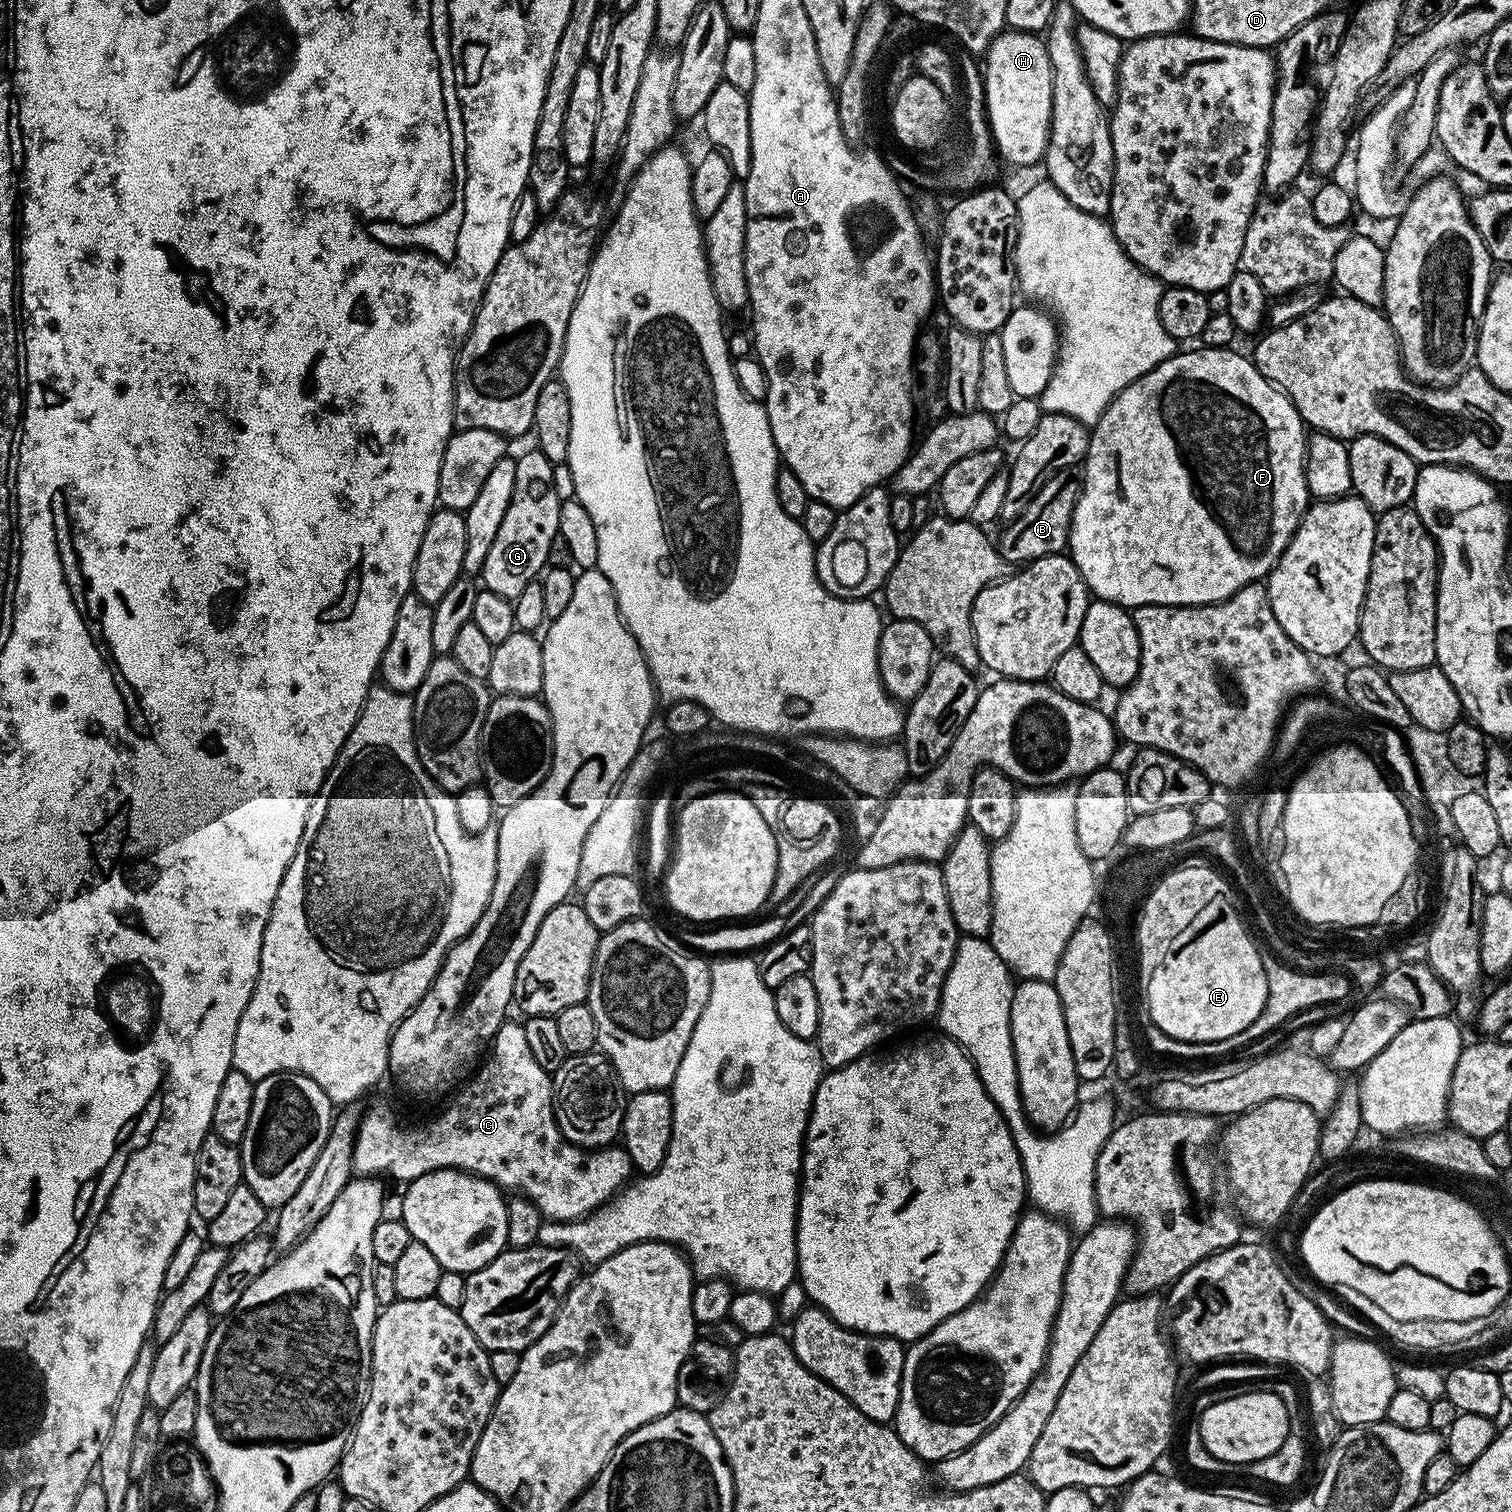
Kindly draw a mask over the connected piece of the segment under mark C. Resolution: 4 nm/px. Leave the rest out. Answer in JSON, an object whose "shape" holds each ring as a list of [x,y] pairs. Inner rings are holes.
{"shape":[[[505,1022],[496,1032],[487,1059],[455,1089],[453,1100],[425,1124],[400,1124],[399,1114],[390,1105],[370,1105],[368,1113],[365,1111],[356,1125],[352,1171],[360,1178],[380,1178],[383,1172],[389,1172],[394,1179],[407,1182],[434,1170],[457,1168],[460,1172],[471,1172],[483,1180],[491,1180],[501,1190],[516,1188],[512,1190],[532,1200],[541,1216],[549,1221],[580,1220],[589,1216],[629,1183],[634,1169],[623,1147],[589,1150],[572,1144],[561,1134],[552,1109],[552,1081],[550,1073],[542,1070],[542,1066],[534,1062],[534,1054],[530,1054],[523,1023]]]}

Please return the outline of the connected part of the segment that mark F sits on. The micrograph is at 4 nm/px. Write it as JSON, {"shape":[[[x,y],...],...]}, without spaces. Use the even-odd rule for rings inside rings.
{"shape":[[[1200,346],[1197,352],[1177,351],[1175,356],[1172,356],[1169,360],[1162,362],[1158,366],[1154,366],[1154,370],[1142,374],[1142,378],[1138,378],[1133,384],[1122,389],[1122,391],[1112,399],[1108,409],[1100,415],[1100,421],[1091,429],[1088,437],[1088,455],[1085,456],[1082,461],[1084,485],[1080,491],[1078,502],[1074,506],[1066,552],[1078,566],[1085,586],[1088,587],[1089,593],[1091,593],[1095,599],[1109,600],[1112,604],[1120,604],[1129,610],[1141,608],[1144,604],[1171,604],[1173,606],[1217,604],[1219,600],[1229,600],[1238,590],[1242,590],[1242,586],[1263,581],[1268,573],[1271,572],[1273,566],[1278,562],[1278,558],[1282,558],[1282,554],[1286,550],[1290,538],[1296,532],[1296,528],[1300,525],[1300,520],[1304,517],[1304,512],[1310,503],[1310,493],[1306,486],[1306,474],[1304,473],[1304,462],[1308,454],[1306,425],[1304,421],[1300,419],[1298,410],[1293,406],[1292,401],[1288,399],[1288,395],[1281,392],[1275,384],[1271,384],[1270,381],[1258,371],[1256,365],[1252,363],[1247,355],[1239,356],[1238,353],[1232,351],[1233,349],[1231,347],[1210,348],[1207,346]]]}

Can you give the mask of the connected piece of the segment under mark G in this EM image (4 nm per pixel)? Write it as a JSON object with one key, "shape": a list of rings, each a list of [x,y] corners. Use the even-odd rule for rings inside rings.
{"shape":[[[529,448],[529,452],[515,457],[514,494],[510,498],[510,506],[506,506],[506,515],[502,517],[502,526],[498,526],[490,554],[486,554],[486,562],[478,573],[482,584],[484,579],[483,587],[487,591],[513,602],[531,580],[545,571],[552,543],[557,543],[560,534],[558,510],[561,499],[558,490],[554,490],[554,466],[539,448]]]}

